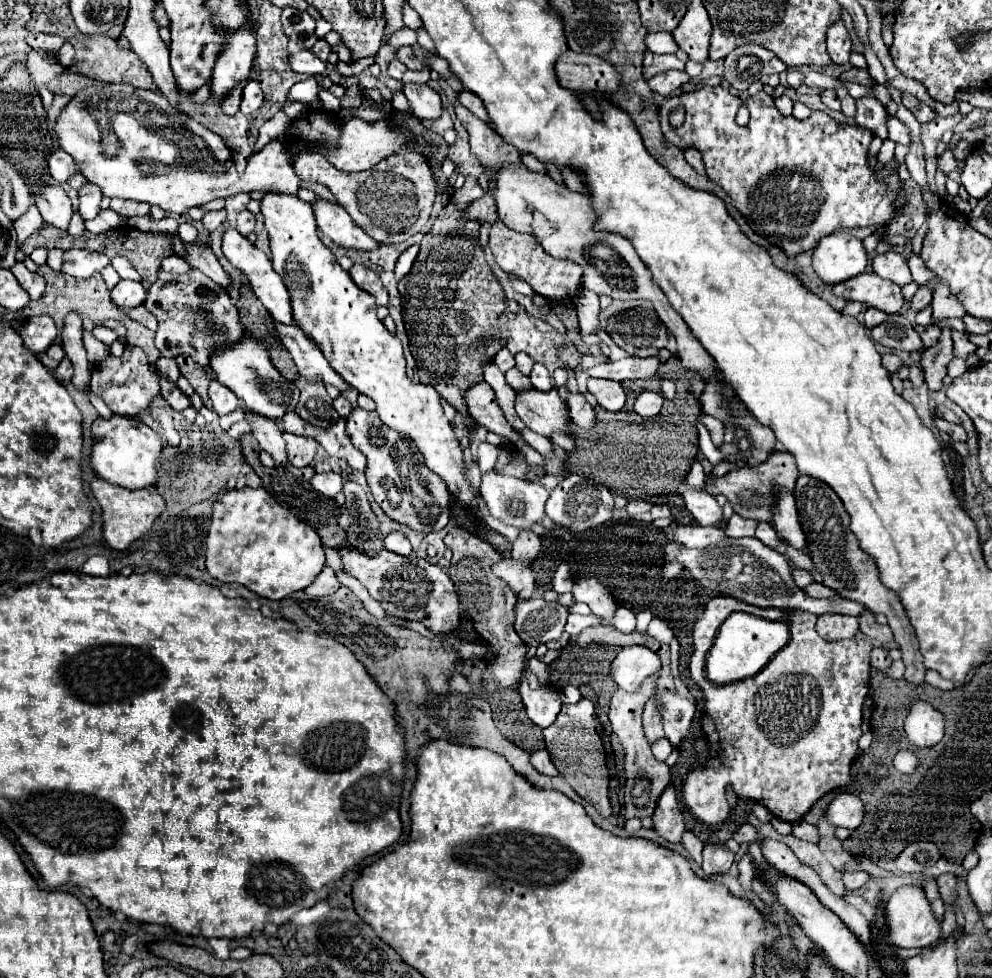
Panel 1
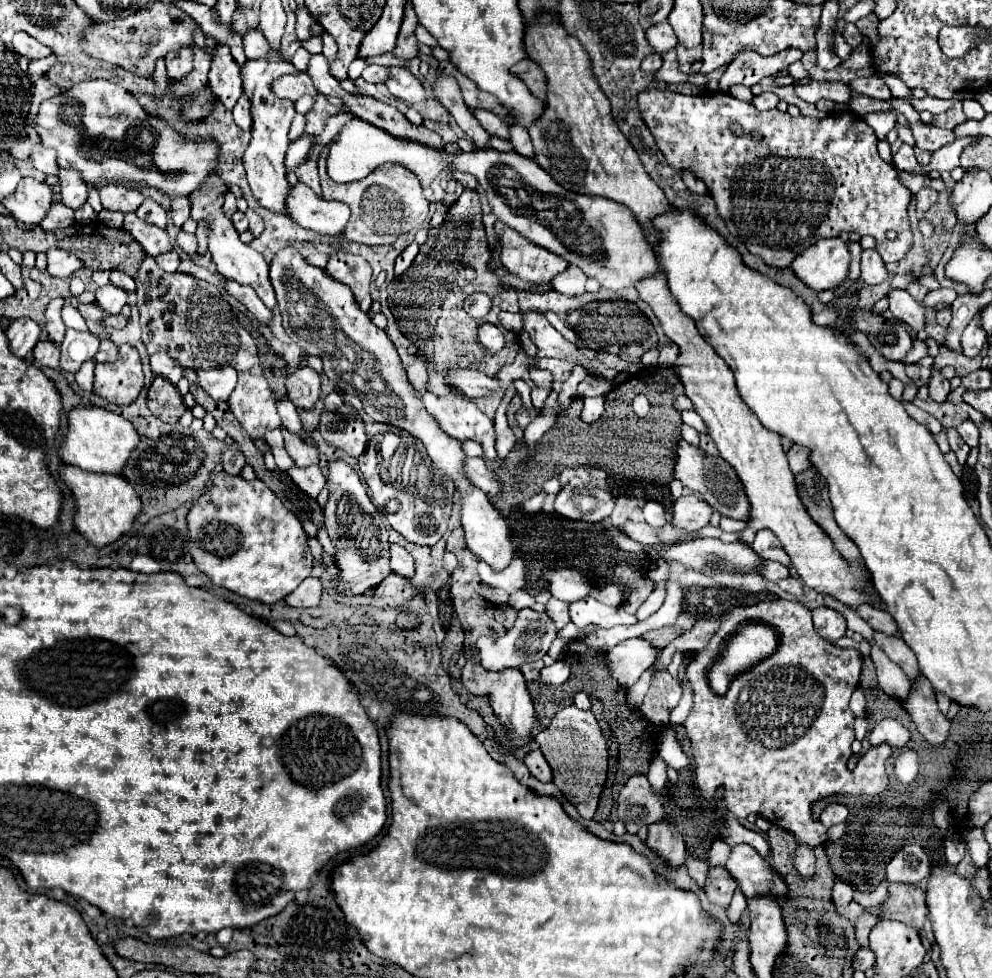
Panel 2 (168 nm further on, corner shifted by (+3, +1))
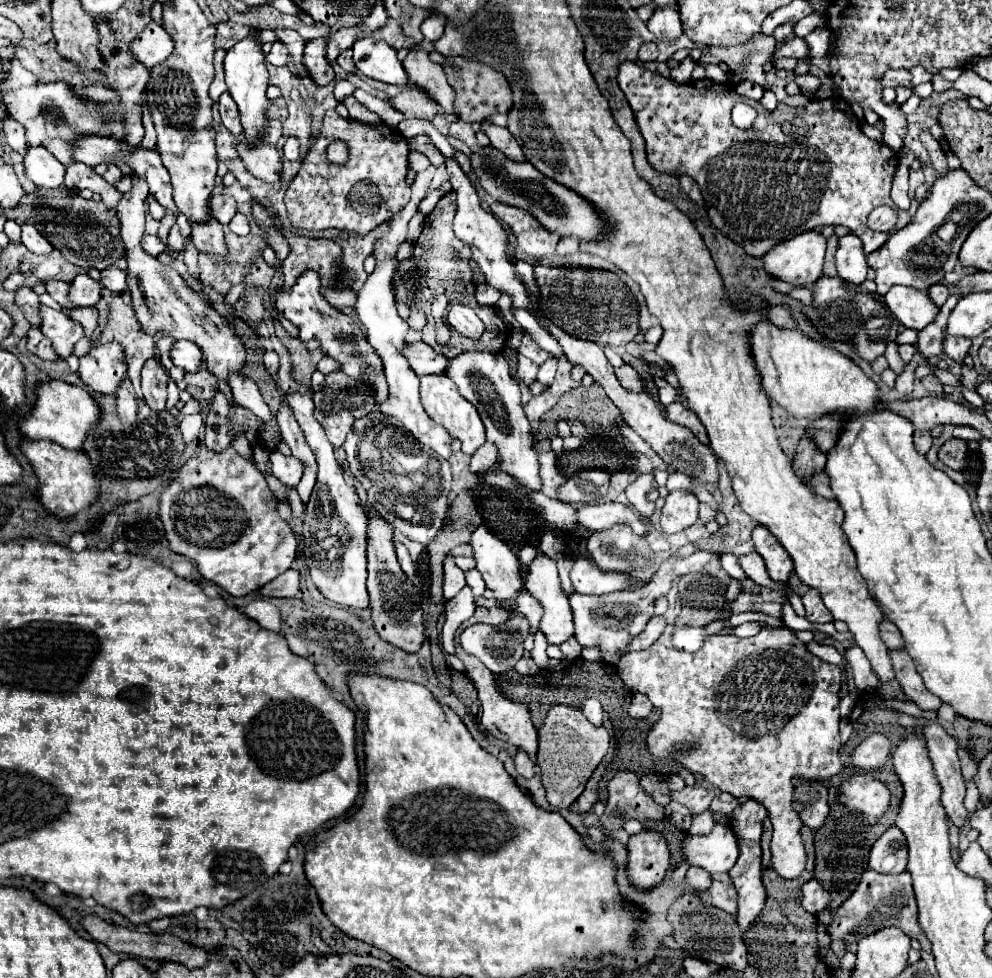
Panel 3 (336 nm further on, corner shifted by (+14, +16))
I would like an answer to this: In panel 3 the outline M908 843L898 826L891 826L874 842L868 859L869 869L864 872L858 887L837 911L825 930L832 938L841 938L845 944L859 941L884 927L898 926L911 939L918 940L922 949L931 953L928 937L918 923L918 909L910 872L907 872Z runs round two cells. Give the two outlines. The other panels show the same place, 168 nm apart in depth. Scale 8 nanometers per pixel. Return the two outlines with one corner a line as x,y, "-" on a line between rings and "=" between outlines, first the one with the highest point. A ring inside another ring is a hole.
891,826
874,842
868,859
869,869
882,874
907,871
908,843
898,826
=
866,869
858,887
837,911
833,920
825,930
832,938
841,938
845,944
859,941
863,936
872,934
884,927
898,926
911,939
918,940
922,949
931,953
928,937
918,923
918,909
910,872
901,874
882,874
872,869

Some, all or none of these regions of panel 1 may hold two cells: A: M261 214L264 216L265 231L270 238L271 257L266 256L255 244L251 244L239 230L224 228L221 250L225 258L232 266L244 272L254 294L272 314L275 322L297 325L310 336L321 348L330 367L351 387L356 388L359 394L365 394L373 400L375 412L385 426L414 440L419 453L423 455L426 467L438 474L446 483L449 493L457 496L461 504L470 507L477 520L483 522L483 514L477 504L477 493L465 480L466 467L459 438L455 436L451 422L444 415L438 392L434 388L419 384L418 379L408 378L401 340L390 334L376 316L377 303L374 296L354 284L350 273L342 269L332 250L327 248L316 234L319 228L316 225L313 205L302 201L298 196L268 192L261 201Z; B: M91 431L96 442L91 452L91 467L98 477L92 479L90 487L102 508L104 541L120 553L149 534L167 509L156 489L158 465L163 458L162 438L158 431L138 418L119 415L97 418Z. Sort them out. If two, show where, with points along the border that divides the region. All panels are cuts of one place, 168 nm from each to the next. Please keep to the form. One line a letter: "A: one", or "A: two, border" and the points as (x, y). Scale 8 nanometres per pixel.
A: two, border (271, 257), (270, 262), (273, 269), (282, 279), (289, 293), (290, 310), (295, 324)
B: two, border (98, 477), (128, 489), (155, 488)

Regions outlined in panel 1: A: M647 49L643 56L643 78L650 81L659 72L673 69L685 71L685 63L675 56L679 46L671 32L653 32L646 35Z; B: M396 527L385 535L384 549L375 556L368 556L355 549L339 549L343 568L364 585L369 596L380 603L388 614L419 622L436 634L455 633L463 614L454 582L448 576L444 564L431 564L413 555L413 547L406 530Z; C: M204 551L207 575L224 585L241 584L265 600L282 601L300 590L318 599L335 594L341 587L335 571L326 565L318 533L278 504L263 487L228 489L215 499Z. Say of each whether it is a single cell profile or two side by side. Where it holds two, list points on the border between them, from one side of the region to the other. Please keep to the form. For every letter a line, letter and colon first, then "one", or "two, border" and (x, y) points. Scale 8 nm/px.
A: two, border (646, 49), (650, 49), (658, 54), (674, 54)
B: two, border (384, 548), (386, 547), (401, 555), (412, 555)
C: two, border (326, 565), (315, 577), (305, 589)

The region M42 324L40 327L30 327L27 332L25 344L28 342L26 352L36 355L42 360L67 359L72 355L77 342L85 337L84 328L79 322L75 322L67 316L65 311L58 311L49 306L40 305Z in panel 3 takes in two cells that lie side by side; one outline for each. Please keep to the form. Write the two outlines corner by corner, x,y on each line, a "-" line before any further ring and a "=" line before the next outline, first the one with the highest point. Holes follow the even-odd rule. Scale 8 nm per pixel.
40,305
40,312
40,331
51,341
52,349
59,358
69,358
77,342
85,337
82,324
69,318
65,311
58,311
49,306
=
30,327
27,332
25,344
28,342
28,349
26,352
36,355
42,360
56,360
58,355
52,349
51,341
44,336
39,327

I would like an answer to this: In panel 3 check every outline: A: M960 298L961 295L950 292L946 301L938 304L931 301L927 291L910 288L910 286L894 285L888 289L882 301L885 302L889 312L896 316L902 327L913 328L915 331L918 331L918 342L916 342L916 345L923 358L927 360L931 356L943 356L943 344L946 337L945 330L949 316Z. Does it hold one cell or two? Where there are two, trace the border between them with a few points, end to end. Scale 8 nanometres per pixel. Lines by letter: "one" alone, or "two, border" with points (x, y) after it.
A: two, border (940, 304), (935, 318), (918, 331)

